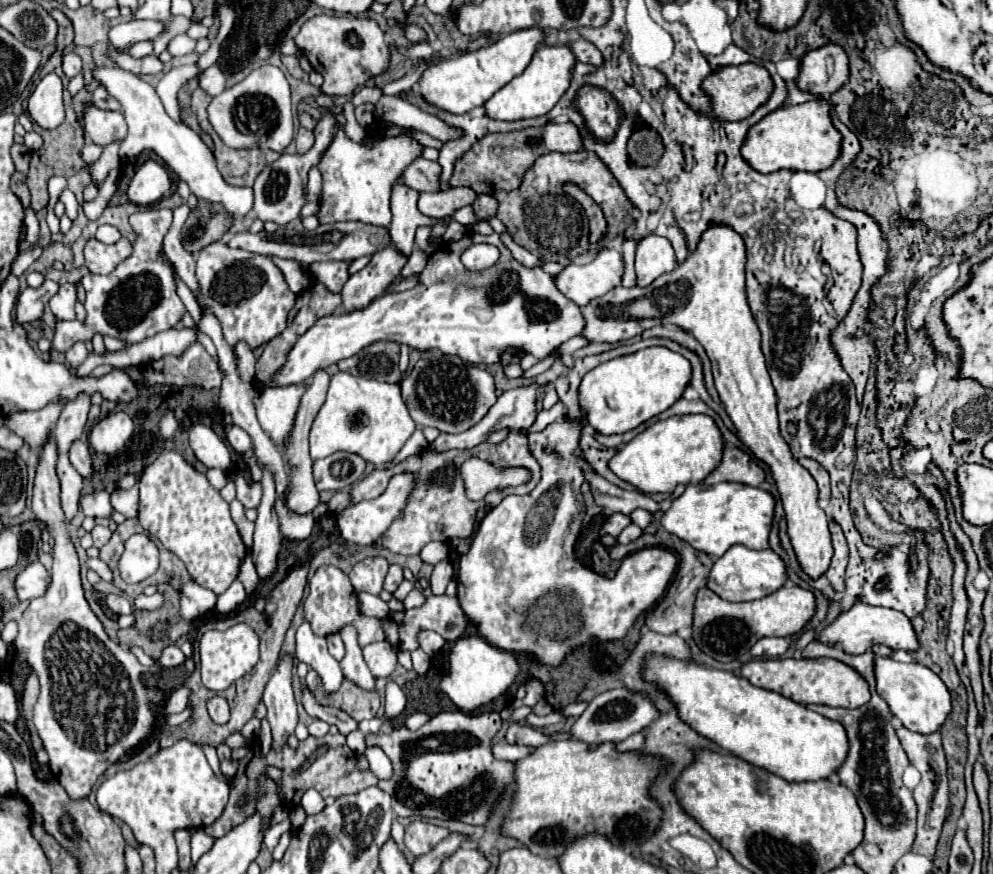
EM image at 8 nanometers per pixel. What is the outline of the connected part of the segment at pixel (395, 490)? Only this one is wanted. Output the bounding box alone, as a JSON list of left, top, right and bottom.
[338,473,416,547]

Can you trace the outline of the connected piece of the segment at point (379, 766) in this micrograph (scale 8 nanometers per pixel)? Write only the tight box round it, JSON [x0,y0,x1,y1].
[364,745,392,779]

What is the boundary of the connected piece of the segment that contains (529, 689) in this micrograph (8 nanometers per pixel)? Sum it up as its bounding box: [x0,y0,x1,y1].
[520,677,544,707]

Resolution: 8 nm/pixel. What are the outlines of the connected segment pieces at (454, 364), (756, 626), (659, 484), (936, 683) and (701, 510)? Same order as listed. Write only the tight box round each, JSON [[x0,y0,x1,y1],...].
[[400,355,496,433],[694,585,816,663],[608,415,724,493],[876,657,952,735],[660,483,774,559]]

